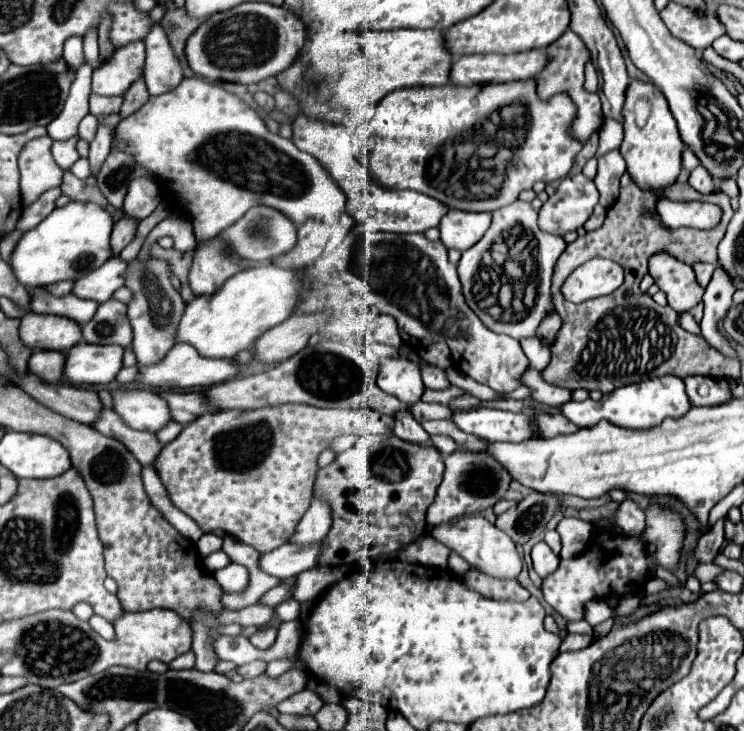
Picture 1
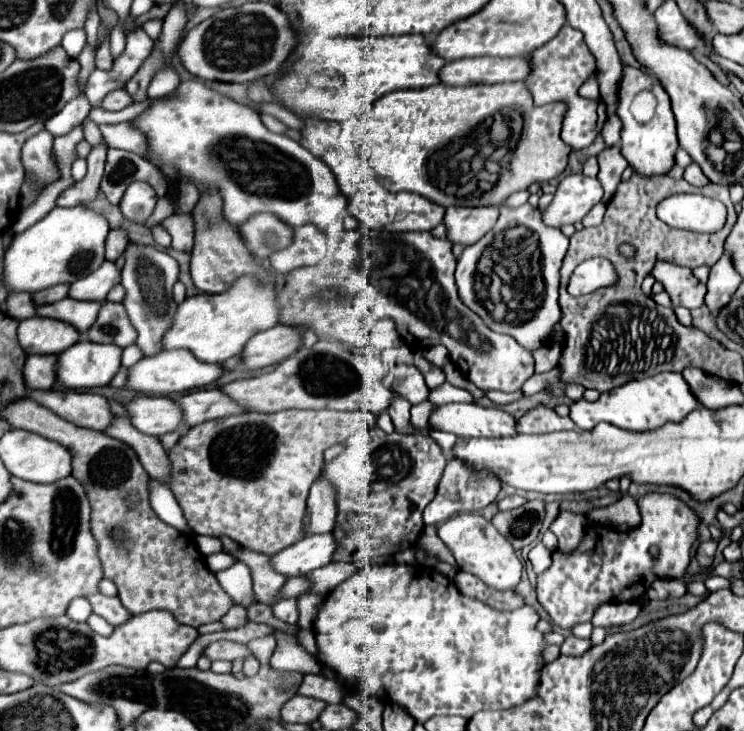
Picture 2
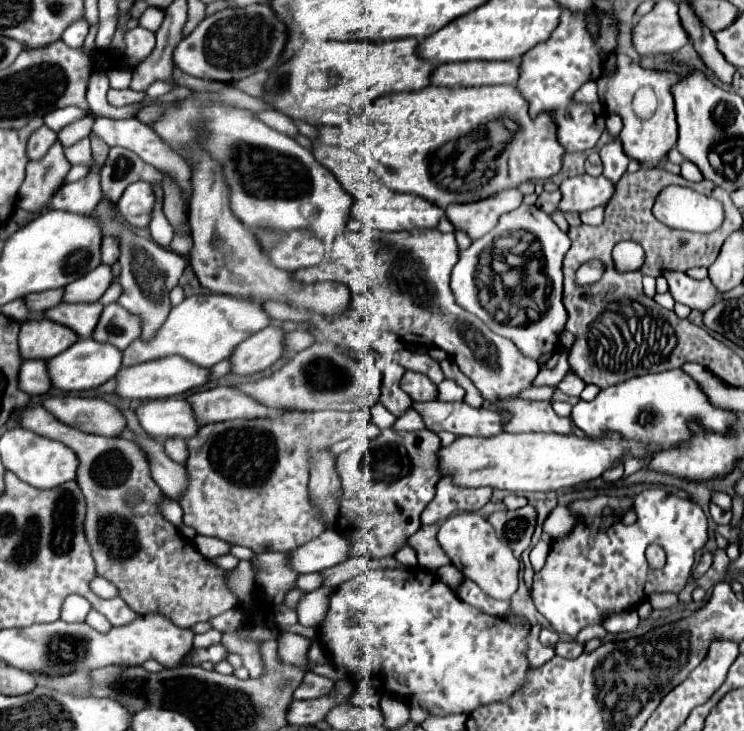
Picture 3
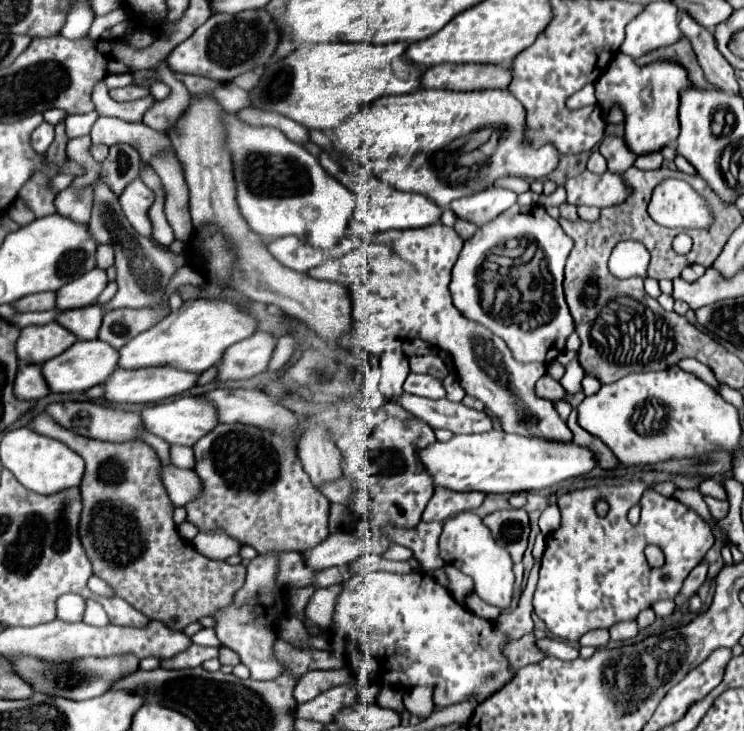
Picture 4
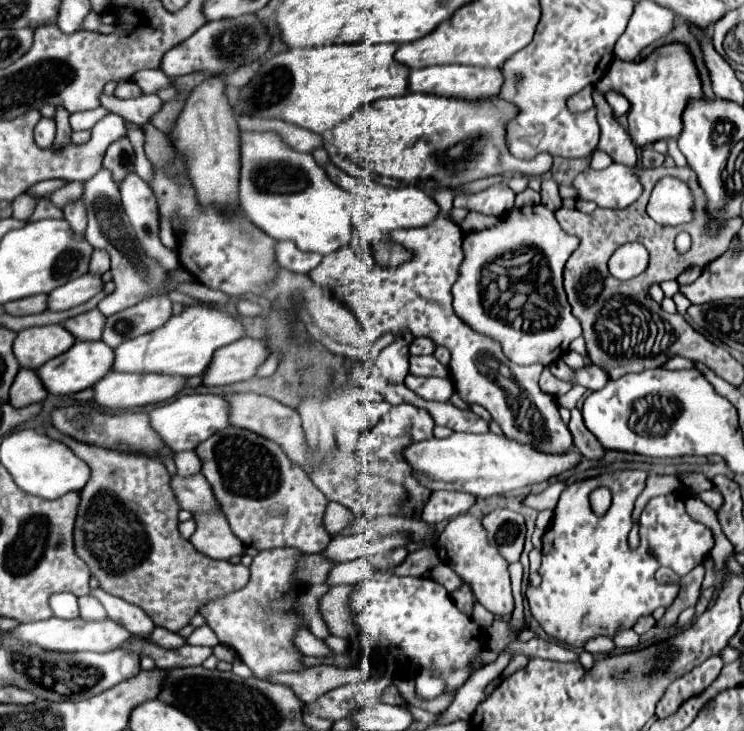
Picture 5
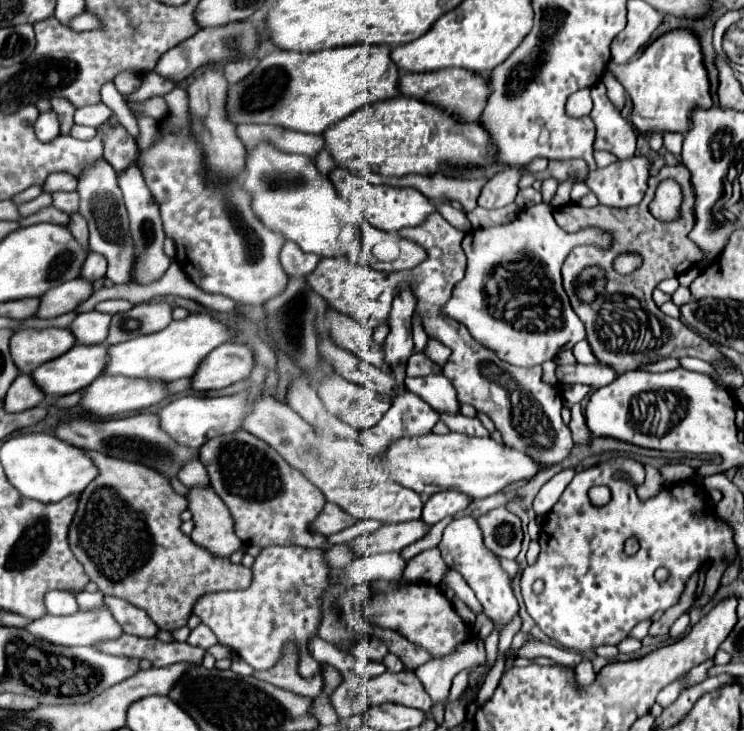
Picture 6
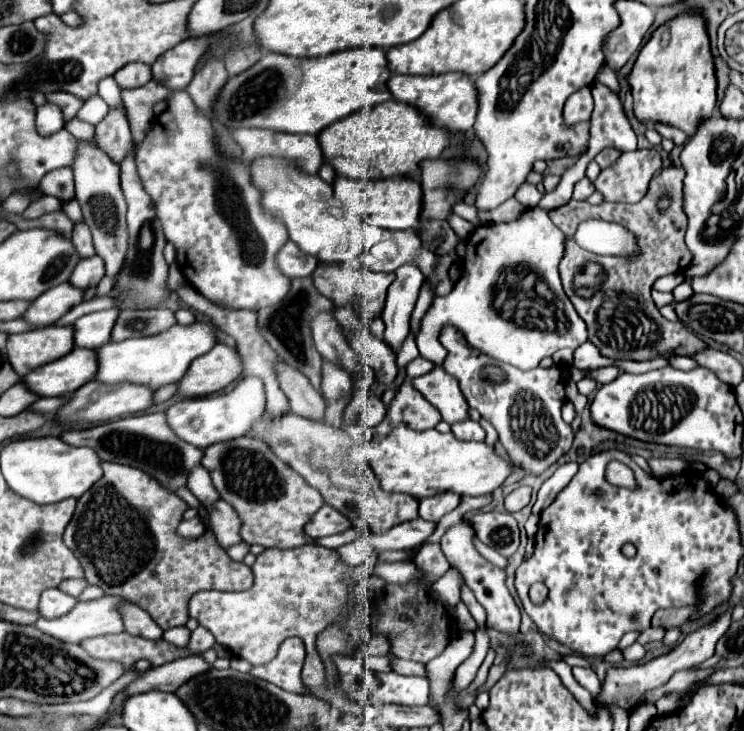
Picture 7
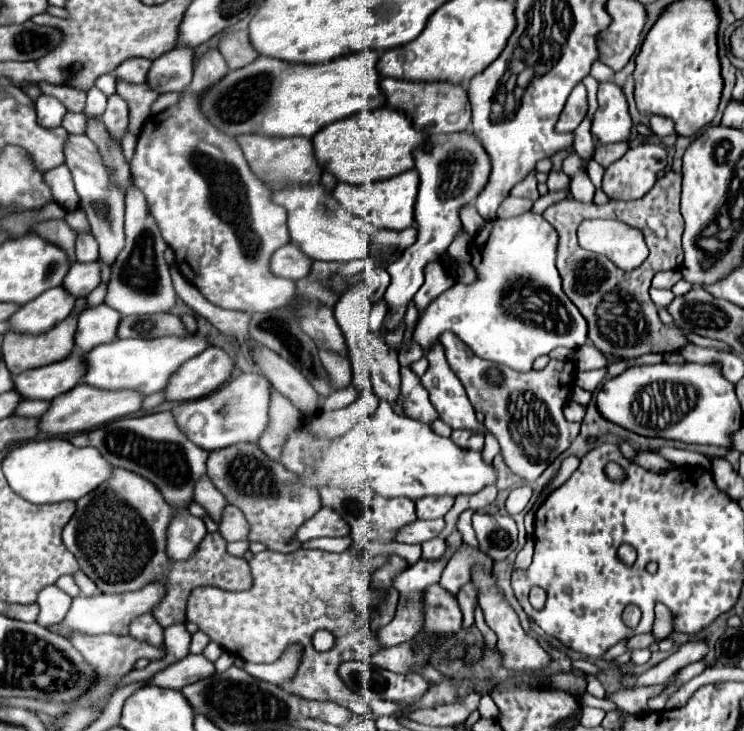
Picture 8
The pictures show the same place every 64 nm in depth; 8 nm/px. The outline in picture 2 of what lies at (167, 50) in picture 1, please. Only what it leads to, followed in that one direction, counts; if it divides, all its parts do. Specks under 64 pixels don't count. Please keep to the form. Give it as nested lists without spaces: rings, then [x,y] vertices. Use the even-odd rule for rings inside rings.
[[[152,18],[152,20],[144,22],[142,28],[144,28],[144,32],[156,42],[156,38],[158,38],[158,34],[160,34],[160,28],[162,28],[162,20],[160,20],[160,18]],[[168,66],[166,70],[158,72],[158,76],[152,80],[152,84],[148,86],[148,96],[150,98],[162,98],[170,92],[174,92],[178,88],[180,80],[178,80],[178,74],[174,72],[172,66]]]

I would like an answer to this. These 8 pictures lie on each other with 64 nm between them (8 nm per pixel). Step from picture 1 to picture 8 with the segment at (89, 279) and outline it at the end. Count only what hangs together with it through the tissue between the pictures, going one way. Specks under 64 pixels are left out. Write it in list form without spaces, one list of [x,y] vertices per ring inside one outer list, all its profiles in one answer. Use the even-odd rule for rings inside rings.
[[[62,286],[50,288],[28,304],[20,306],[10,318],[8,326],[14,334],[40,334],[62,322],[74,306],[74,298]]]

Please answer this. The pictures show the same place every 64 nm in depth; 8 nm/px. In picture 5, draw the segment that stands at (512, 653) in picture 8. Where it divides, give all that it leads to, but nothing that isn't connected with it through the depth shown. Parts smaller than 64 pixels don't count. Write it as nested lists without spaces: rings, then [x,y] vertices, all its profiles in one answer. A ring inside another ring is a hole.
[[[460,514],[448,522],[444,532],[438,538],[438,556],[442,564],[450,566],[464,582],[470,584],[476,600],[490,610],[498,618],[506,618],[514,610],[514,596],[510,590],[510,576],[508,576],[508,562],[492,548],[486,540],[486,530],[478,518],[472,514]]]

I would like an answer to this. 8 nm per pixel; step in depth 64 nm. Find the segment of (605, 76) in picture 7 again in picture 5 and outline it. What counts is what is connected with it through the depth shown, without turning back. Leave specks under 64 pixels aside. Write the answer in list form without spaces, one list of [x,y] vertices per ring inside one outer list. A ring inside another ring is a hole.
[[[608,90],[608,94],[606,94],[606,100],[608,100],[608,104],[612,106],[612,110],[614,110],[614,114],[620,118],[624,112],[628,112],[628,108],[630,108],[630,102],[620,94],[620,92],[614,92],[614,90]]]

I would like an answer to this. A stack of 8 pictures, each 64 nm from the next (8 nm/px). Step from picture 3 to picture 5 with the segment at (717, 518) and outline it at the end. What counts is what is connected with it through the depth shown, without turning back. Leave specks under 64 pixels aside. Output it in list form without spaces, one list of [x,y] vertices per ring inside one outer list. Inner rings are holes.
[[[716,489],[704,491],[699,494],[699,497],[714,511],[718,511],[724,502],[723,496]]]

